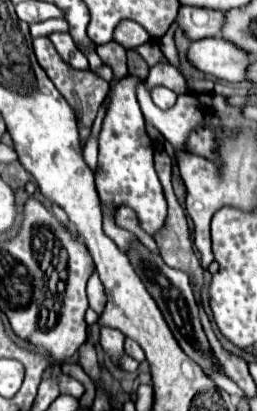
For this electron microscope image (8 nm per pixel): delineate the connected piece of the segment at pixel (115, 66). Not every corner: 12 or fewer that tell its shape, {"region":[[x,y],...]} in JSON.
{"region":[[119,43],[99,45],[97,53],[115,73],[111,85],[127,75],[127,51]]}

